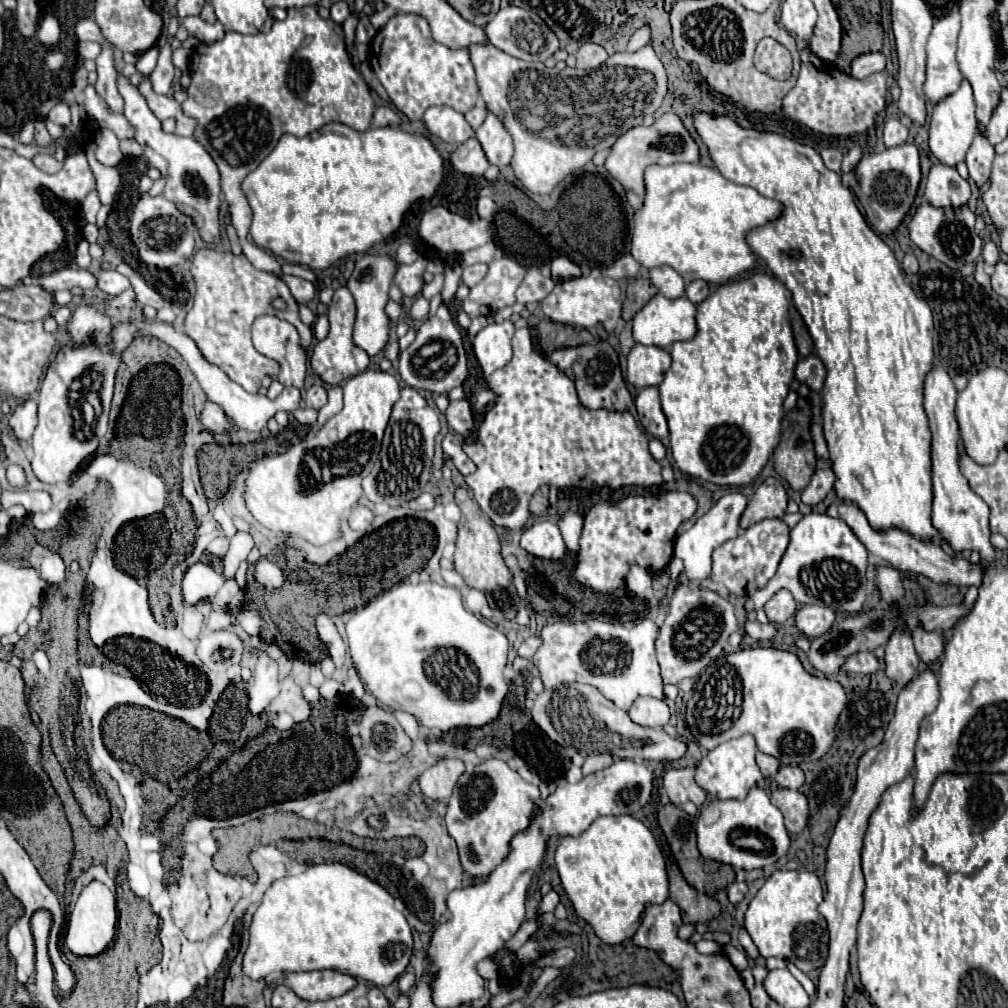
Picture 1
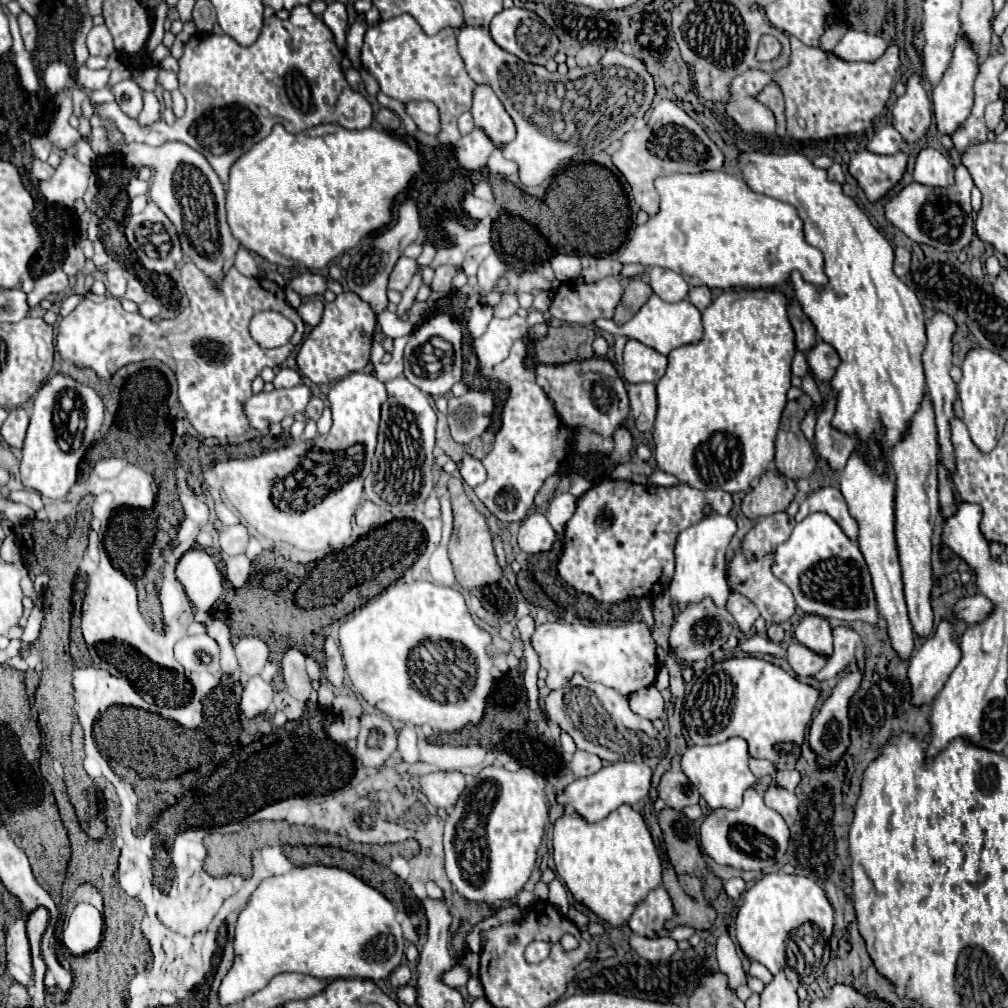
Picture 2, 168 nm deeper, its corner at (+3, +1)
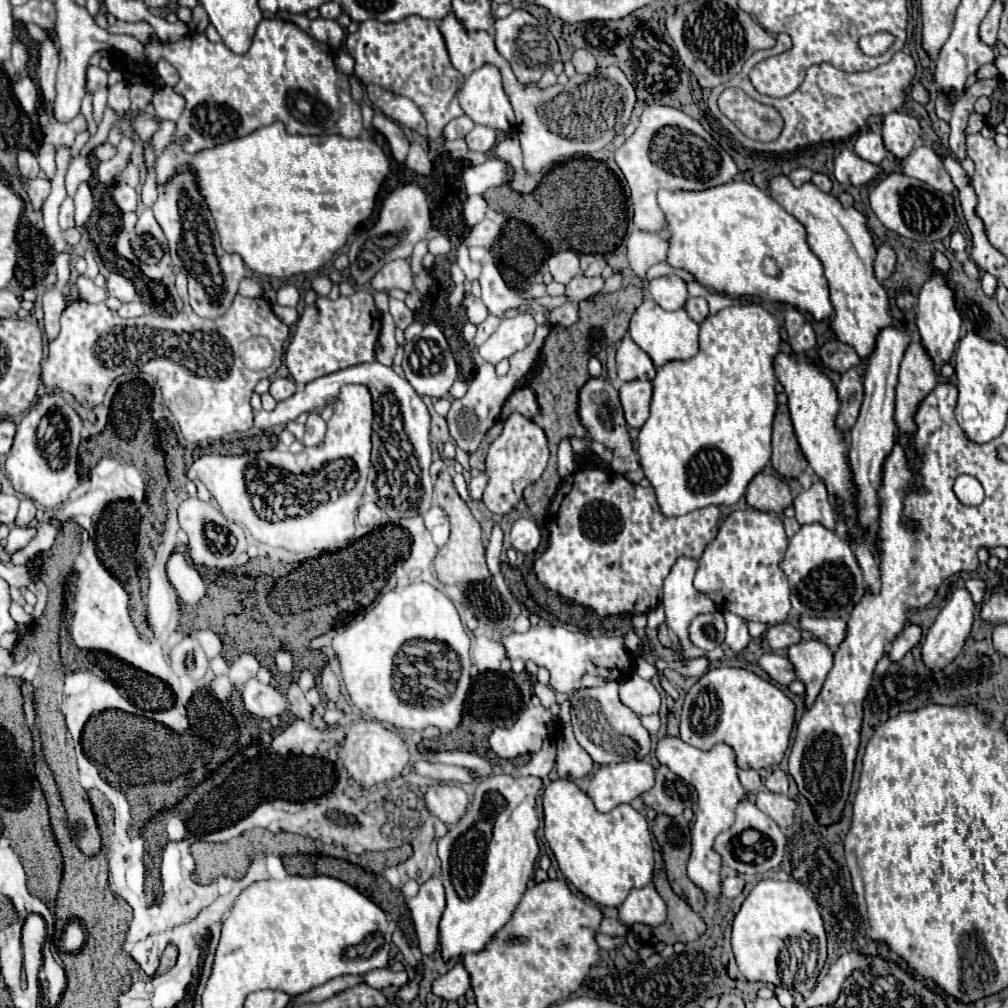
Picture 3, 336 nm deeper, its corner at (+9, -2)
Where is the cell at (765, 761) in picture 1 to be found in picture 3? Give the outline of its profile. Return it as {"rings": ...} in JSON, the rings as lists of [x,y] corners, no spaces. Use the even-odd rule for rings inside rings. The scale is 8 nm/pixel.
{"rings":[[[744,769],[738,773],[738,777],[740,777],[740,783],[744,785],[746,791],[758,791],[762,785],[762,779],[760,779],[758,771],[754,771],[754,769]]]}

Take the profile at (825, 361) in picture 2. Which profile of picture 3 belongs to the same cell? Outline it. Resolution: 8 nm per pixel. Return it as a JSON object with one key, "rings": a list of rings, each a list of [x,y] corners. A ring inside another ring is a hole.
{"rings":[[[830,341],[830,343],[824,343],[818,351],[818,357],[822,361],[822,365],[830,371],[836,371],[836,373],[844,373],[848,371],[850,367],[854,365],[860,365],[860,357],[854,353],[854,349],[850,349],[848,345],[840,343],[840,341]]]}

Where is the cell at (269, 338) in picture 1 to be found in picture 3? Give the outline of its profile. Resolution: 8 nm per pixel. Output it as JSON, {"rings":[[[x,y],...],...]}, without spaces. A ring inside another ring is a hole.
{"rings":[[[276,377],[272,379],[272,385],[270,385],[270,395],[280,401],[280,399],[286,399],[290,395],[294,395],[296,391],[296,385],[292,379],[282,379],[282,377]]]}

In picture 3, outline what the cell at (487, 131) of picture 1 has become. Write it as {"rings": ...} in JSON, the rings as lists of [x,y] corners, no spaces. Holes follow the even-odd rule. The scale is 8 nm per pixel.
{"rings":[[[484,65],[484,67],[476,69],[464,81],[464,87],[458,93],[458,101],[460,101],[460,107],[464,109],[464,113],[476,125],[492,127],[498,133],[512,133],[512,129],[514,129],[514,111],[510,109],[510,101],[506,101],[502,81],[500,81],[500,73],[498,73],[498,69],[494,69],[494,65]]]}

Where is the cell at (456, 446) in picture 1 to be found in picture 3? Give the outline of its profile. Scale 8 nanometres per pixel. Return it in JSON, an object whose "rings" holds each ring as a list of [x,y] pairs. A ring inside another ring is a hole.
{"rings":[[[480,473],[480,475],[472,475],[472,477],[470,477],[470,481],[468,481],[468,491],[470,491],[472,499],[480,501],[482,491],[484,491],[484,487],[486,487],[486,481],[488,481],[488,479],[486,479],[484,473]]]}

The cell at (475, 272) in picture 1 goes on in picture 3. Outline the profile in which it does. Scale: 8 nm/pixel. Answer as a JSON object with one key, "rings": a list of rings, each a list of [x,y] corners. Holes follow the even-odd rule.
{"rings":[[[484,261],[482,263],[482,273],[480,273],[480,287],[482,287],[482,301],[488,307],[490,313],[494,315],[504,315],[508,309],[519,308],[522,305],[529,305],[533,310],[534,307],[530,303],[536,303],[535,300],[520,299],[517,291],[512,291],[502,275],[498,273],[496,265],[492,261]]]}

